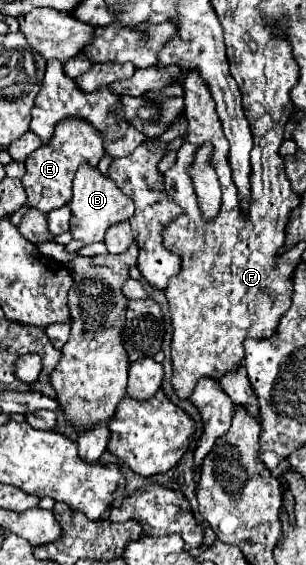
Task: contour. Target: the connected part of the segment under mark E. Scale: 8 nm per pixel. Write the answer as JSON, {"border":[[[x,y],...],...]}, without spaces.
{"border":[[[70,117],[60,121],[52,139],[26,159],[26,175],[22,177],[22,185],[28,195],[28,205],[42,209],[44,213],[66,205],[70,201],[70,189],[78,167],[86,161],[96,165],[104,153],[104,135],[98,133],[98,129],[92,127],[86,119]]]}

